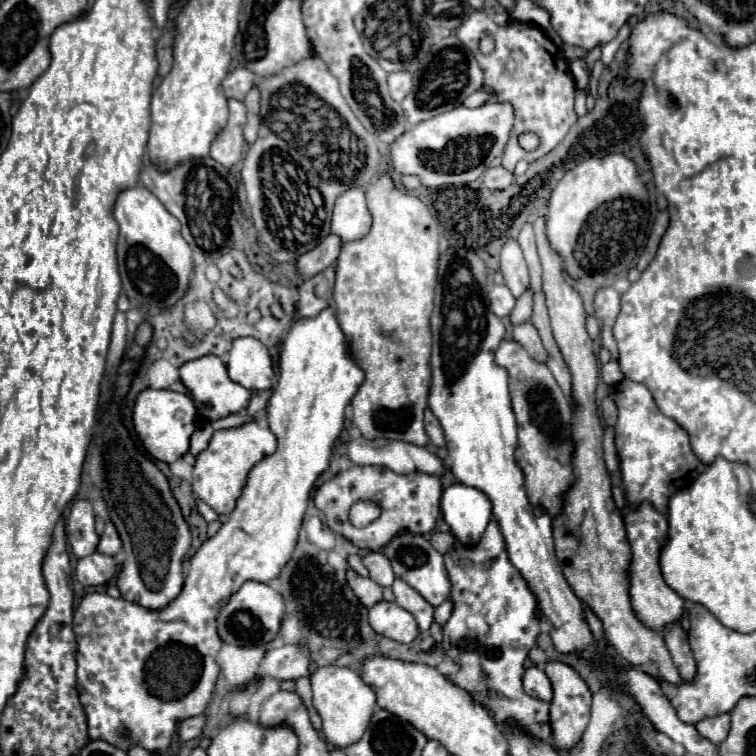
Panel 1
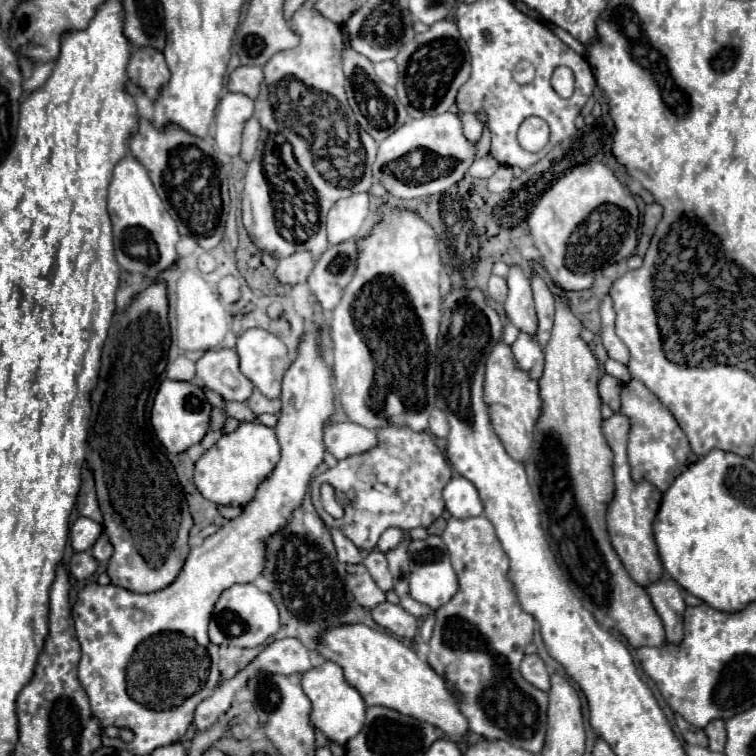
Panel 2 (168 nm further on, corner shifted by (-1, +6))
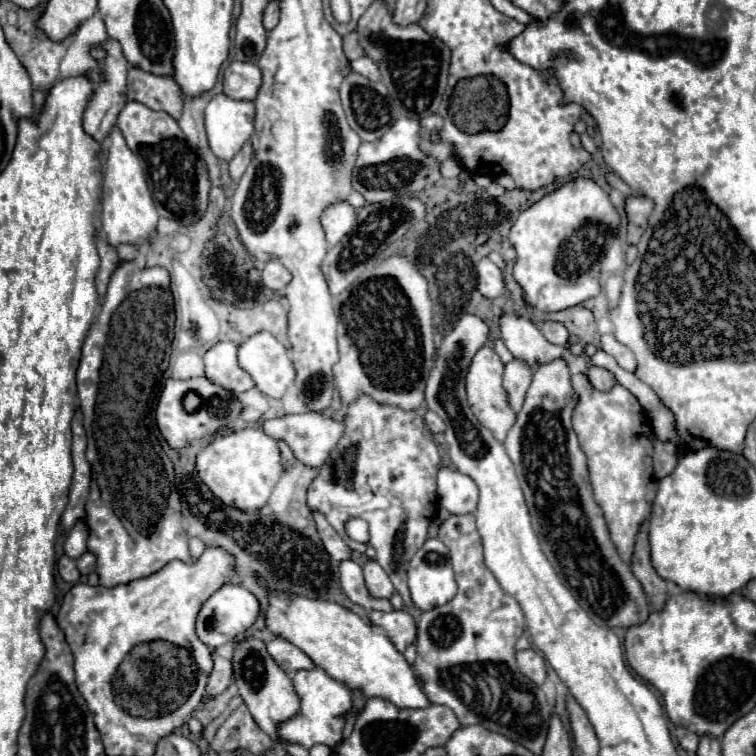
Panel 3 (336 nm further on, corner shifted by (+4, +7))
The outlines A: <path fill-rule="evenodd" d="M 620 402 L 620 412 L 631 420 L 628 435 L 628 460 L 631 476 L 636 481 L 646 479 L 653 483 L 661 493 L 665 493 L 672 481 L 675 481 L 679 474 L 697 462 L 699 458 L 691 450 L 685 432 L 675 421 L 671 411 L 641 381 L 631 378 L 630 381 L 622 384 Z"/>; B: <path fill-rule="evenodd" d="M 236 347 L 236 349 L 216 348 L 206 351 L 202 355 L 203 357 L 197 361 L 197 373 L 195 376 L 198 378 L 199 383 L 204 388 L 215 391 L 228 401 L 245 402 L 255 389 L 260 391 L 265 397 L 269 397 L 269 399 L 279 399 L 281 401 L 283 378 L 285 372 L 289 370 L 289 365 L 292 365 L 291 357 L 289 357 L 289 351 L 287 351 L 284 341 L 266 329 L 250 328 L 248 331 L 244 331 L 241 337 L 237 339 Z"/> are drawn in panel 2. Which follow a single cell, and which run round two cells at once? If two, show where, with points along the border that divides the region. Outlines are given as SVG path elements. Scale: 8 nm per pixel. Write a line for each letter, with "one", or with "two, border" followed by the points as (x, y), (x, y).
A: one
B: two, border (236, 349), (239, 369), (252, 382), (253, 390)

